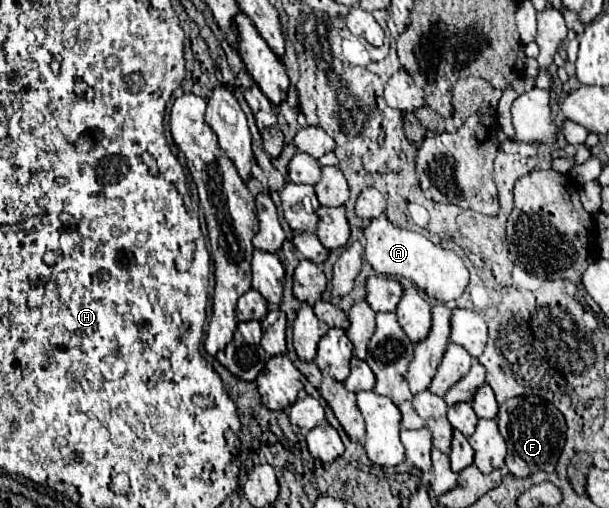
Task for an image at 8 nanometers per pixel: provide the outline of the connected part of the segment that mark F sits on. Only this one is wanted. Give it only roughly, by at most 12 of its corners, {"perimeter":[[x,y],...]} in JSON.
{"perimeter":[[537,395],[499,405],[511,475],[551,473],[565,419]]}

